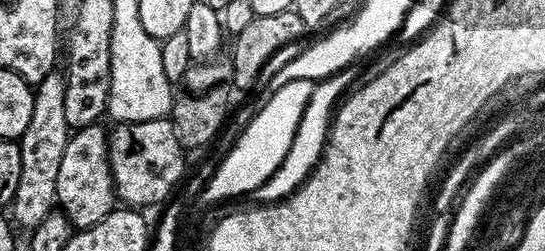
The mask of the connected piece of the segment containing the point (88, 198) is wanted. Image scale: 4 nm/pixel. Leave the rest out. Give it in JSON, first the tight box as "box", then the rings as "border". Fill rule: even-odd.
{"box":[56,123,115,231],"border":[[[98,123],[76,130],[63,151],[63,163],[59,163],[56,204],[60,212],[68,215],[77,231],[90,229],[115,208],[113,172],[109,166],[109,133],[103,126]]]}

